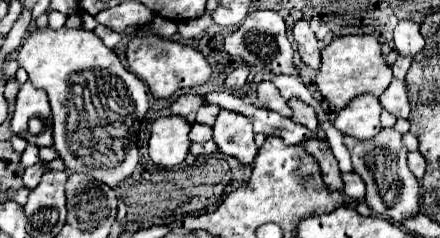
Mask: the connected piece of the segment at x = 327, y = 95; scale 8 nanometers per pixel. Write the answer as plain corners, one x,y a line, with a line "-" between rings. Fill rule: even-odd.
373,36
335,38
327,48
323,48
321,56
323,62
317,72
317,88
323,98
335,108
345,108
353,98
361,94
373,94
379,98
393,80
391,68
383,62
381,46

